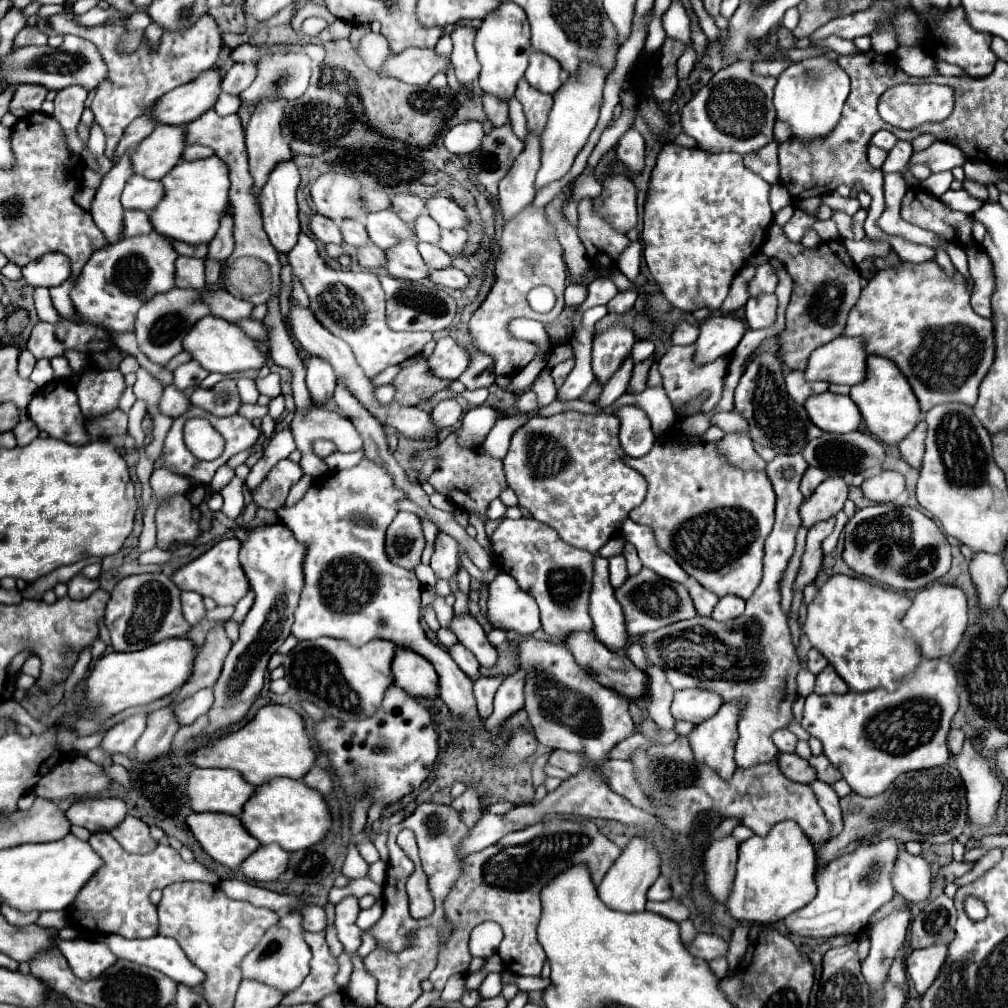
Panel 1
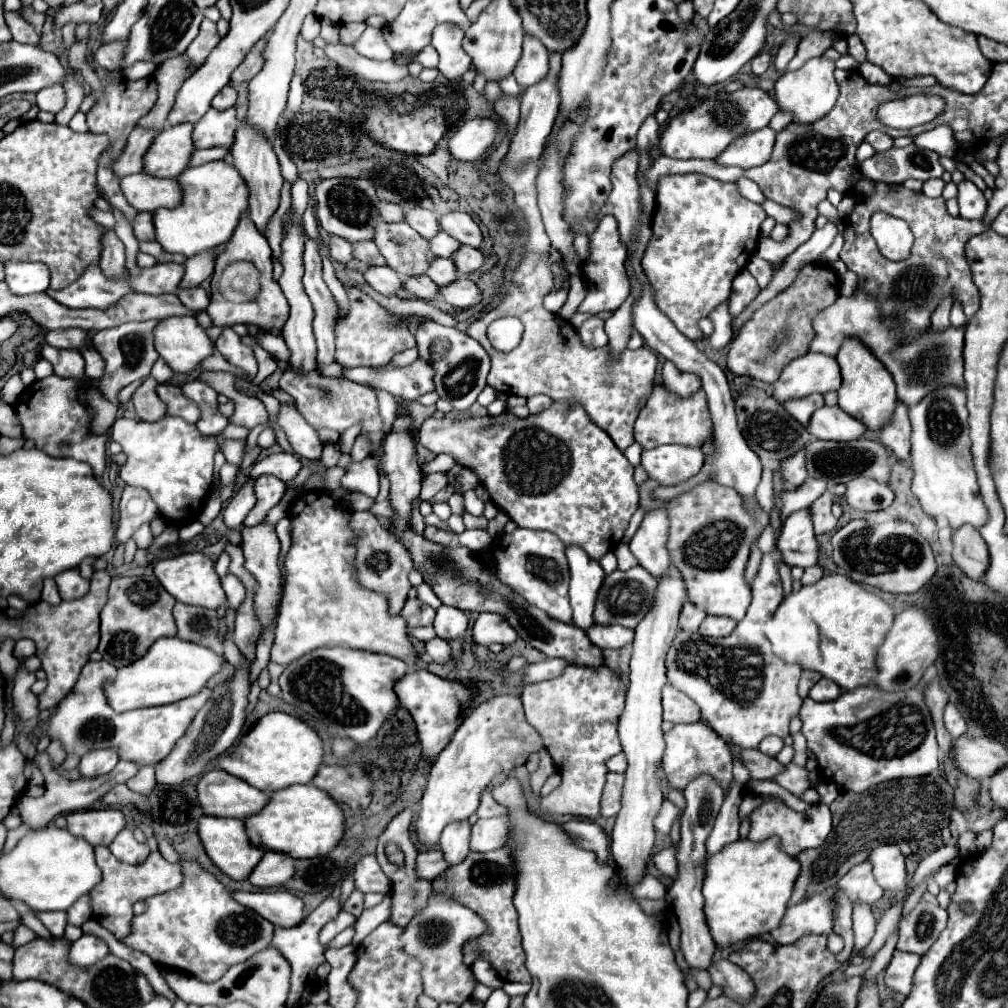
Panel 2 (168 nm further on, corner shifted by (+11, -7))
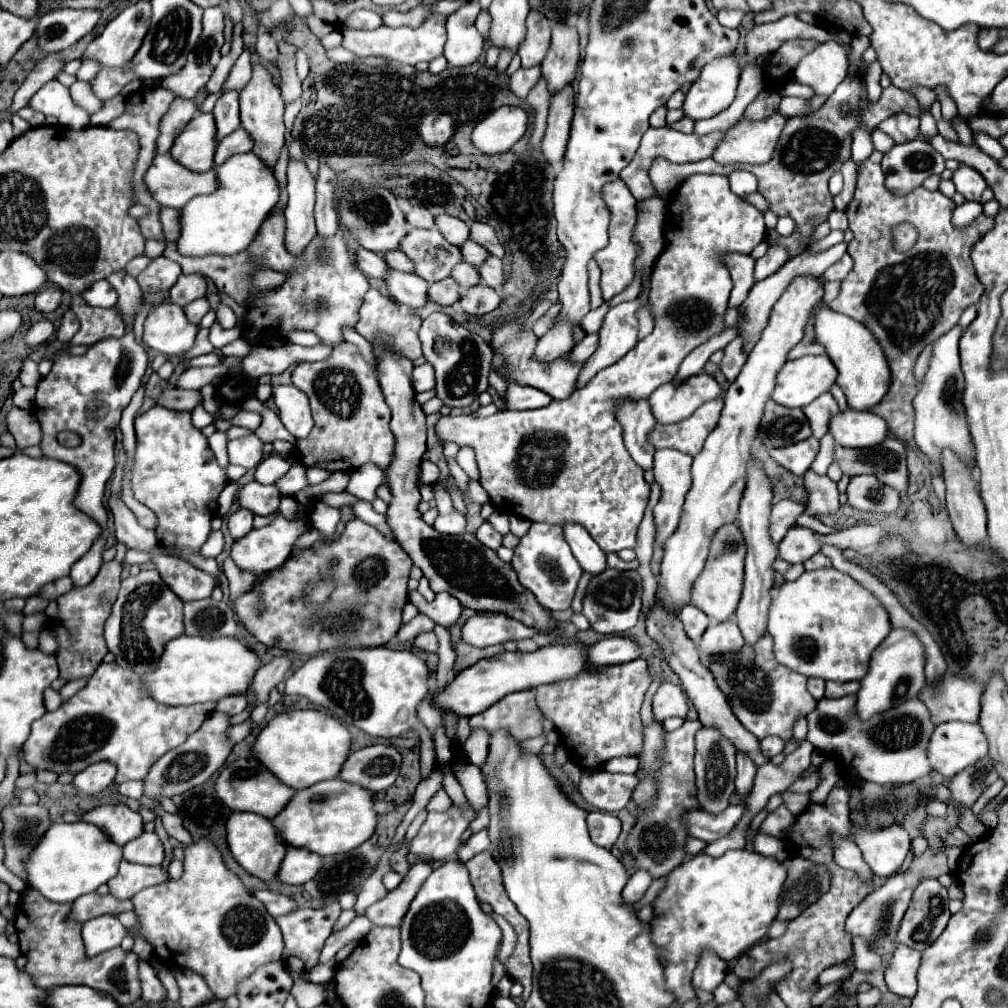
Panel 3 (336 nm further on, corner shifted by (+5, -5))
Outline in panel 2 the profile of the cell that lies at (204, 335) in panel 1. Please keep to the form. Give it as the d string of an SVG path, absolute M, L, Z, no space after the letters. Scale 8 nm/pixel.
M169 316L153 328L153 344L173 372L197 370L215 344L197 324L195 316Z

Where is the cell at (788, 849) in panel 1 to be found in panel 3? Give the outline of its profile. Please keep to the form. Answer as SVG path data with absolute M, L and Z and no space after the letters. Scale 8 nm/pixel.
M745 848L727 850L719 858L701 852L693 856L689 862L683 862L679 868L675 868L671 876L667 876L665 890L653 902L655 916L651 920L651 938L663 952L667 990L677 998L679 1006L691 1000L691 974L695 970L699 954L705 948L715 950L723 960L733 960L767 936L767 926L771 926L771 922L779 914L779 892L783 890L785 878L787 868L783 868L779 860Z

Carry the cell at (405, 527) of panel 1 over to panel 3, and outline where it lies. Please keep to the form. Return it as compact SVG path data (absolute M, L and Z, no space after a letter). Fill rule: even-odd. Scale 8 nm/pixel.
M355 518L347 522L339 540L333 544L315 542L311 548L287 560L251 592L239 596L239 600L235 600L235 612L259 642L287 652L295 650L299 654L311 656L335 648L383 646L401 628L401 612L409 602L407 582L411 568L411 558L395 540L383 536L377 528ZM333 558L337 562L331 572L337 582L335 592L327 604L319 608L307 606L303 592L309 590L319 576L327 574ZM259 590L261 600L265 602L261 616L255 610L259 602Z

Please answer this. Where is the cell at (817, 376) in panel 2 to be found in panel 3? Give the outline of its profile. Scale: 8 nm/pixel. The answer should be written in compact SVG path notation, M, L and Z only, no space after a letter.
M803 356L787 360L777 374L773 400L787 408L803 408L837 380L837 368L829 356Z

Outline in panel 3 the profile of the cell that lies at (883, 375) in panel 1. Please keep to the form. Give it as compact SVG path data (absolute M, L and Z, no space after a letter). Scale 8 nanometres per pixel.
M821 310L815 320L815 336L825 346L827 356L839 370L837 384L843 388L847 396L847 404L851 410L871 410L883 396L887 394L887 388L891 386L891 368L887 368L887 358L883 356L883 350L879 348L879 342L863 324L857 320L851 320L845 314L839 314L835 310Z

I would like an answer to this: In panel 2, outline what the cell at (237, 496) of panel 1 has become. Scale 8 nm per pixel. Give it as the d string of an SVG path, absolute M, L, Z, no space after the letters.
M225 462L225 464L221 466L221 470L219 470L219 474L221 474L221 486L229 484L229 482L231 482L231 480L237 476L237 472L239 472L239 466Z

